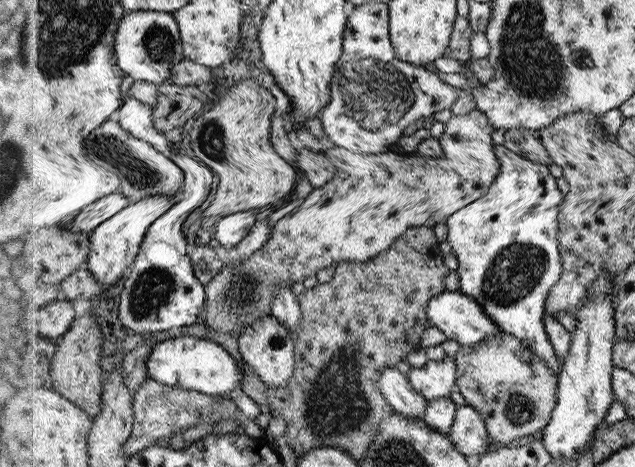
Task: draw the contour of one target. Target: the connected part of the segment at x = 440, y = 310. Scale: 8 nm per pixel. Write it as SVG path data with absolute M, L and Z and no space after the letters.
M460 290L442 292L442 294L434 296L428 304L427 314L428 320L444 332L446 338L456 340L461 346L472 346L472 344L479 343L480 340L494 338L494 336L504 333L496 323L492 322L492 318L488 316L480 303Z

